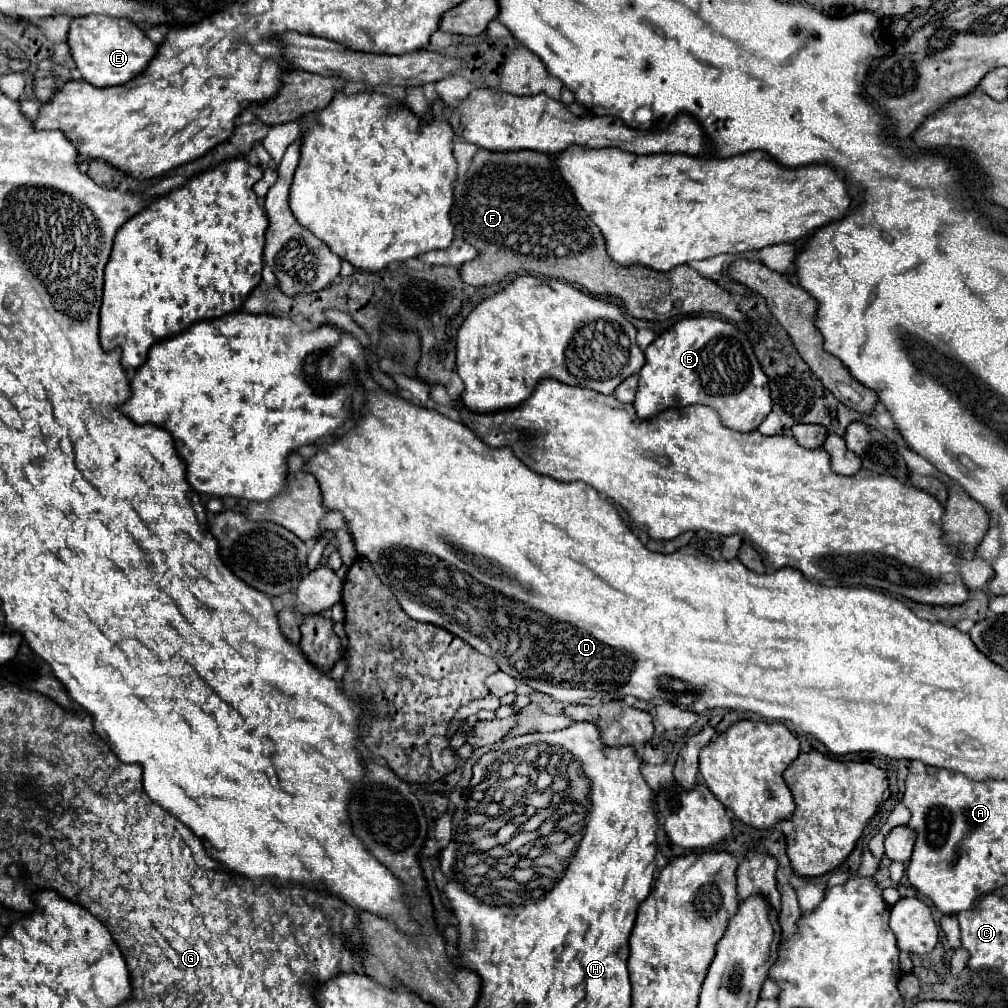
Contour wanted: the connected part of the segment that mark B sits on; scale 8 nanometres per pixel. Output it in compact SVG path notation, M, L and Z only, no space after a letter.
M710 316L684 318L684 320L676 322L668 332L658 336L646 348L644 354L646 354L646 364L640 370L640 386L638 386L636 400L634 400L636 414L642 420L650 420L668 408L704 404L704 406L714 408L720 414L722 424L726 424L728 428L732 428L736 432L752 432L764 422L764 418L772 410L768 378L762 372L762 368L752 352L752 344L734 324L730 324L726 320L710 318Z

